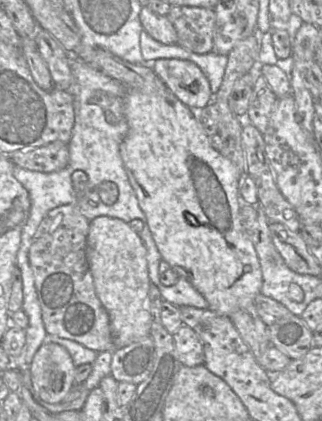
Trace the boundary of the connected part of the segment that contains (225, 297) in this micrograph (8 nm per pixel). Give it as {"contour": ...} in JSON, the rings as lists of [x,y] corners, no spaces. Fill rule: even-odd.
{"contour":[[[168,88],[167,90],[152,91],[151,93],[127,90],[123,102],[126,132],[119,145],[119,153],[129,182],[136,193],[139,206],[146,216],[146,225],[151,231],[162,260],[167,262],[180,277],[186,277],[190,281],[195,289],[204,296],[209,309],[221,315],[230,316],[238,305],[248,305],[254,301],[260,293],[263,282],[261,266],[255,247],[240,221],[241,199],[238,190],[240,175],[233,162],[211,146],[209,136],[195,118],[193,111]]]}

